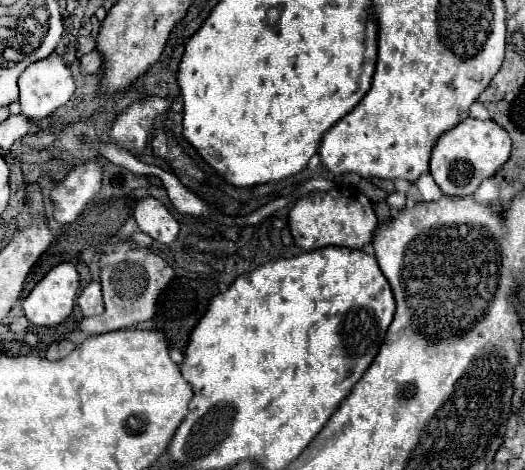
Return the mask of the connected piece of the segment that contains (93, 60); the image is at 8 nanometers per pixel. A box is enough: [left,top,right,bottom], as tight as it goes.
[80,50,104,74]

